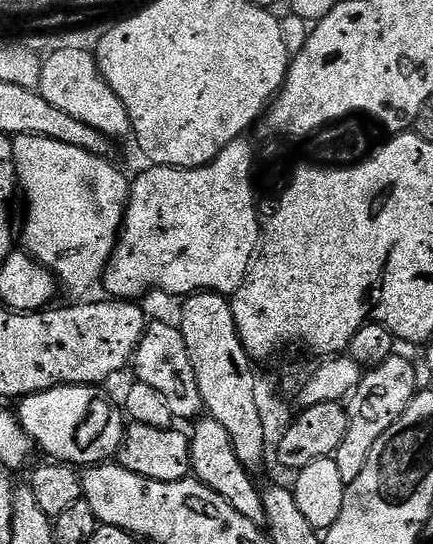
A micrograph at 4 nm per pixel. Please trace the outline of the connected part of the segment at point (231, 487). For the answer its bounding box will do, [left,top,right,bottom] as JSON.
[189,419,264,526]

